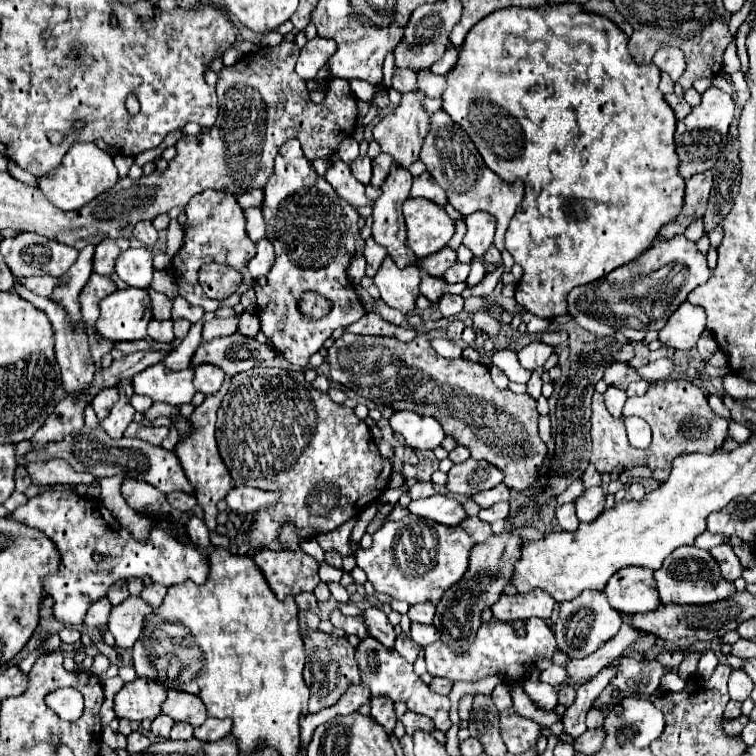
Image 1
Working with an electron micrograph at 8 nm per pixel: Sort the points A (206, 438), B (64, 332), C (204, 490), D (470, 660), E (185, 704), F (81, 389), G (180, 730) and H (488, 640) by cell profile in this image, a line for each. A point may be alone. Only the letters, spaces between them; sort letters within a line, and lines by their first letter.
A C
B F
D H
E
G

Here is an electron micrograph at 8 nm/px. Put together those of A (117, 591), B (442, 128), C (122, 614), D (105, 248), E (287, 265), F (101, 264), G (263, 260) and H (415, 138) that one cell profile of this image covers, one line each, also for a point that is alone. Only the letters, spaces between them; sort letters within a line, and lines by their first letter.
A
B
C
D F
E
G
H

